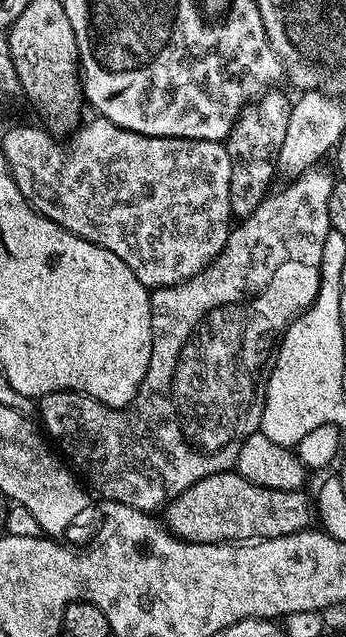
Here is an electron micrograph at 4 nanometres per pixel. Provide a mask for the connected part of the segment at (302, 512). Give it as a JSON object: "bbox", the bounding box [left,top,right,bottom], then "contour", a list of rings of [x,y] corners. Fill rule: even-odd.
{"bbox":[165,471,313,544],"contour":[[[238,471],[214,472],[198,480],[189,490],[166,505],[165,527],[190,544],[226,544],[272,540],[297,534],[313,520],[313,504],[306,491],[269,490],[240,476]]]}

